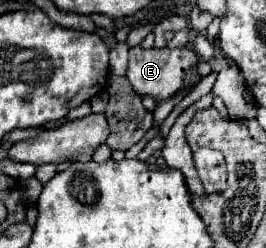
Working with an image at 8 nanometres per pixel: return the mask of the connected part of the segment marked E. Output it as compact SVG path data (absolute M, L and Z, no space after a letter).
M136 46L130 50L126 78L130 80L134 92L138 92L140 96L152 96L156 102L164 102L164 100L172 98L174 94L182 92L184 86L192 86L202 80L202 76L198 74L198 62L200 62L200 56L190 48L162 48L162 50L150 48L150 50L144 50L144 48Z

